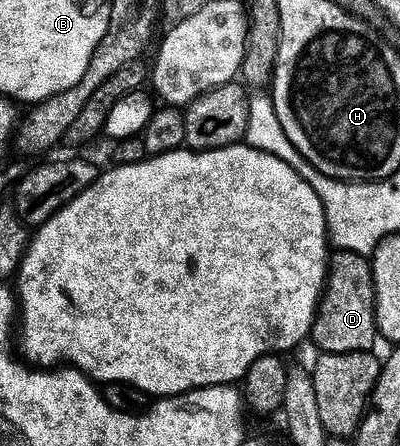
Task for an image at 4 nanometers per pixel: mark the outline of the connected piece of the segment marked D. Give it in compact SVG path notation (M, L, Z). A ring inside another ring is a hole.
M337 251L329 260L329 278L325 281L325 293L321 297L321 305L317 309L317 320L313 323L311 343L318 347L317 351L327 354L355 354L372 352L379 343L377 329L377 294L373 280L373 265L366 256L356 255L350 251Z

